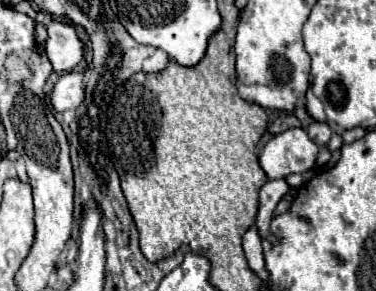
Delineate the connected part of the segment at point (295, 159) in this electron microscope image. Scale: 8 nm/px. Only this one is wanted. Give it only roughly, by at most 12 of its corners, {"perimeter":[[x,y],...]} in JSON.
{"perimeter":[[303,129],[267,141],[259,163],[269,179],[313,169],[319,147]]}

